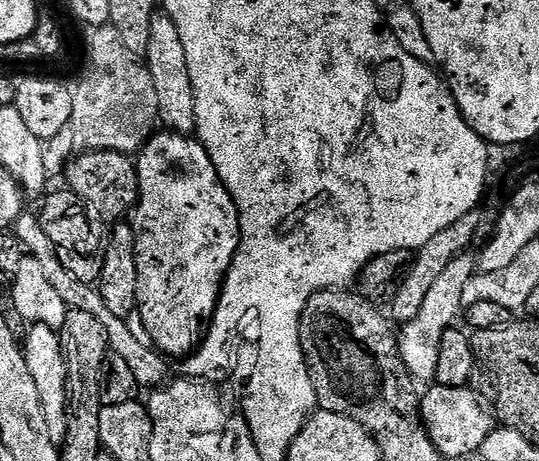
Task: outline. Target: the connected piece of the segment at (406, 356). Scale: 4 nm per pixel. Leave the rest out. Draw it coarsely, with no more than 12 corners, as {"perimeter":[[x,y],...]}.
{"perimeter":[[461,254],[438,274],[399,329],[412,379],[435,381],[442,334],[465,307],[477,261]]}

